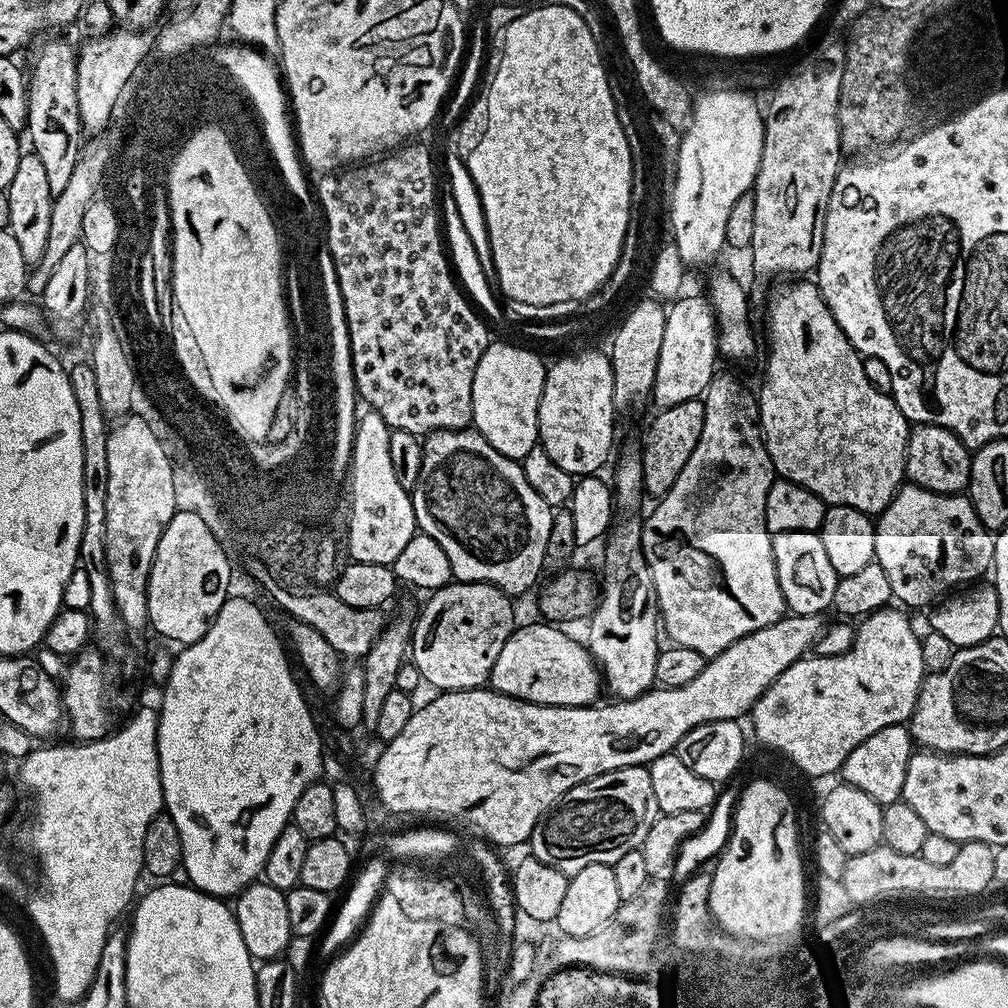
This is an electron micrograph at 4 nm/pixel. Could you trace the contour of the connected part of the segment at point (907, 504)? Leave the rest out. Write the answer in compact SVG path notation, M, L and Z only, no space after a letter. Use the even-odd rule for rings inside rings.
M908 482L896 491L886 510L882 510L879 516L875 517L874 523L875 563L880 564L882 570L886 570L886 578L890 578L893 597L897 601L901 600L899 601L901 605L909 604L909 606L904 605L909 609L924 607L927 609L933 601L943 597L949 590L979 581L983 577L980 575L991 569L996 541L993 533L985 528L984 523L978 518L967 495L931 492Z

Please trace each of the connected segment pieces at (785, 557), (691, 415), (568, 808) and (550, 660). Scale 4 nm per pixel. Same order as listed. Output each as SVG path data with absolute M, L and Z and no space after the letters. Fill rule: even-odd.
M777 532L772 538L772 554L778 586L782 586L784 606L789 613L818 616L832 608L838 577L834 566L830 566L830 557L826 555L826 546L822 546L819 532Z
M703 399L687 400L678 406L661 408L657 416L648 424L642 443L642 470L644 471L644 490L649 497L665 496L678 482L678 474L682 474L682 466L690 462L690 454L694 454L694 446L698 446L698 438L702 438L702 422L706 418Z
M647 767L619 768L574 785L555 808L545 812L532 831L532 855L567 877L585 866L613 864L622 854L630 854L630 850L643 845L659 815Z
M521 623L512 631L506 646L498 653L498 662L492 667L491 687L515 700L529 700L532 704L553 704L563 708L595 705L601 699L600 688L602 692L602 677L596 660L581 641L579 644L571 640L563 627L539 623Z

